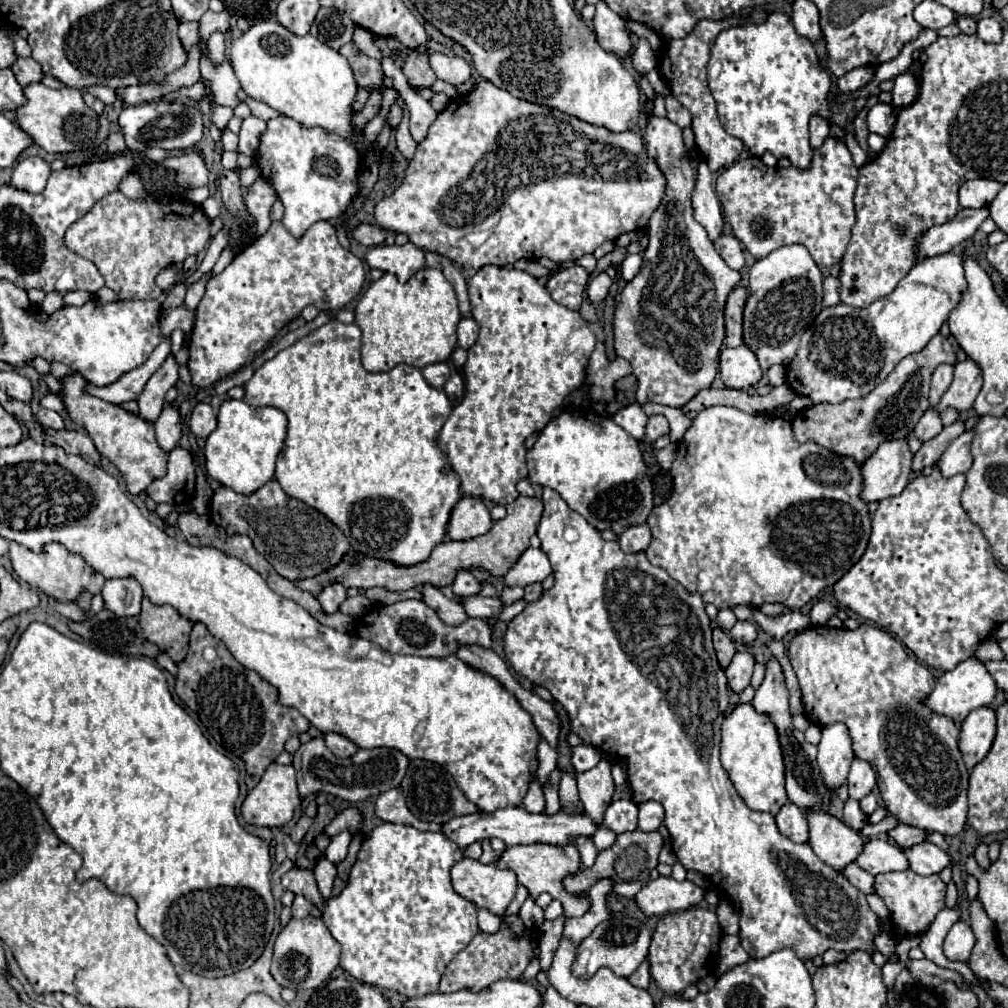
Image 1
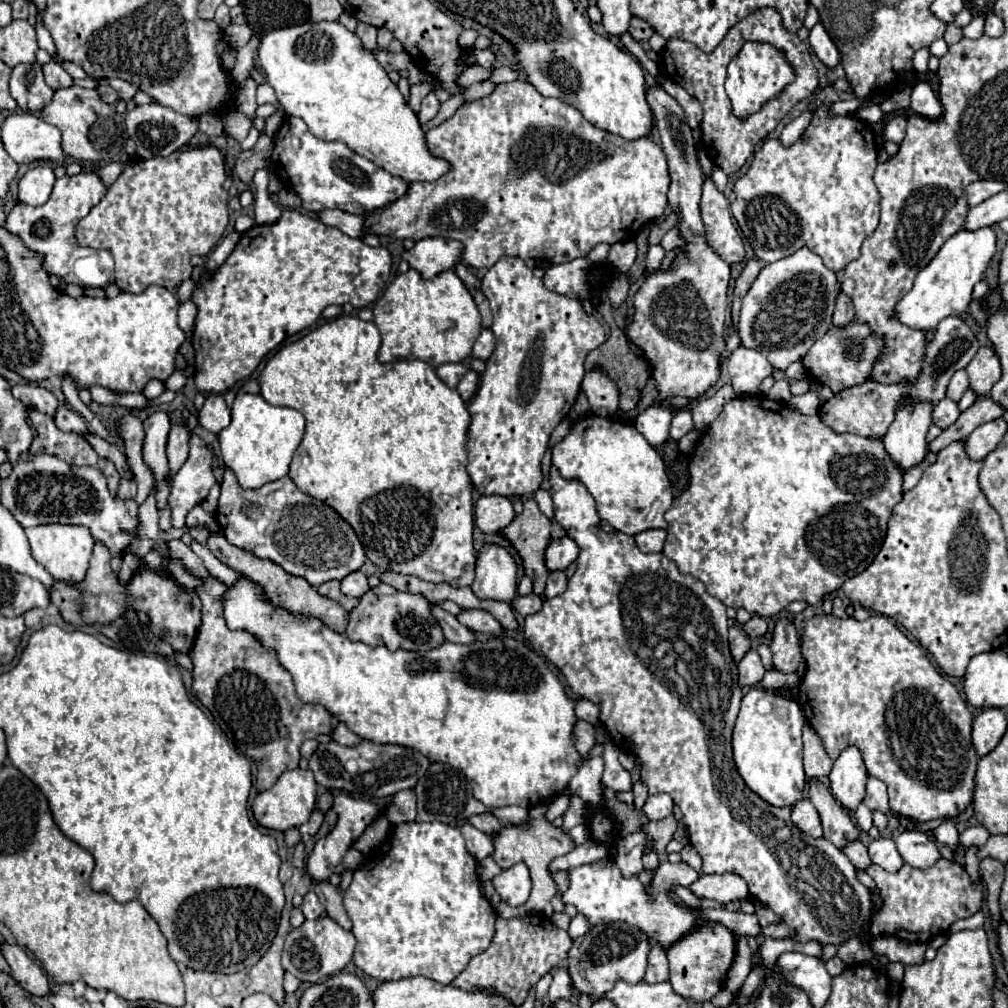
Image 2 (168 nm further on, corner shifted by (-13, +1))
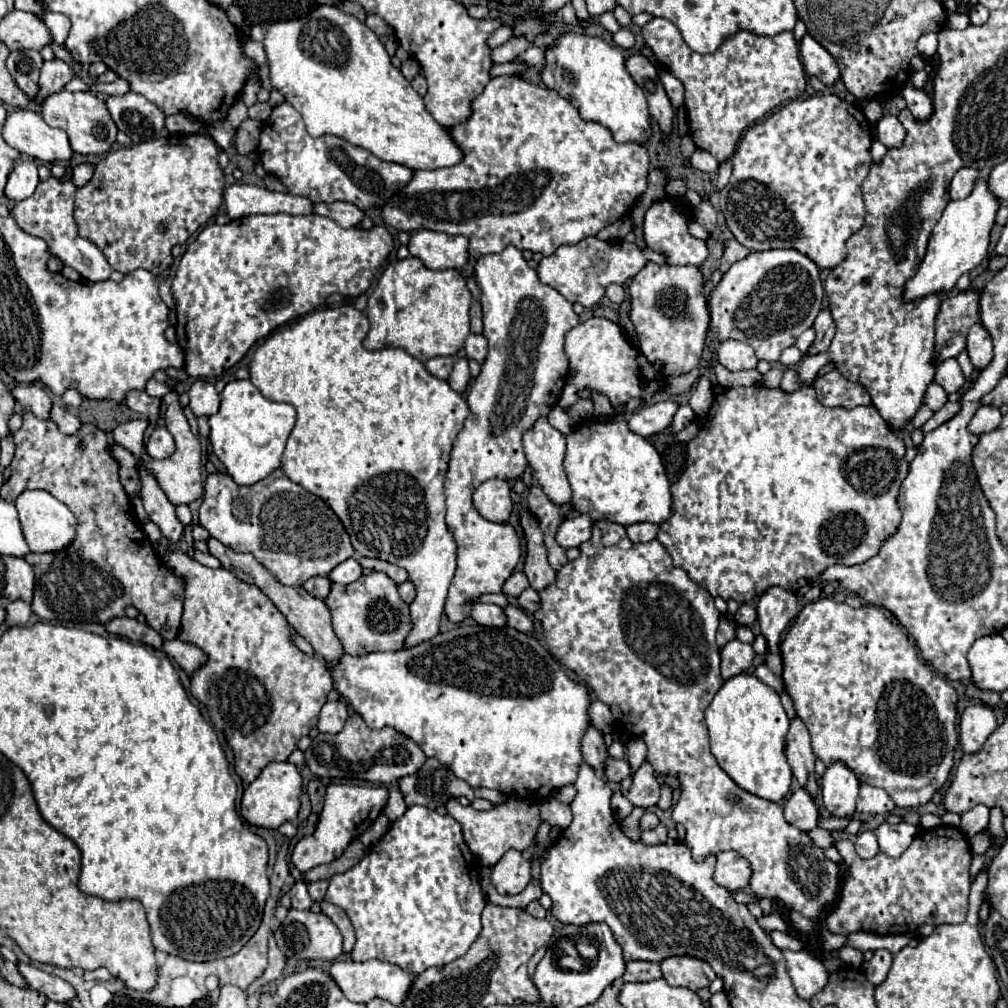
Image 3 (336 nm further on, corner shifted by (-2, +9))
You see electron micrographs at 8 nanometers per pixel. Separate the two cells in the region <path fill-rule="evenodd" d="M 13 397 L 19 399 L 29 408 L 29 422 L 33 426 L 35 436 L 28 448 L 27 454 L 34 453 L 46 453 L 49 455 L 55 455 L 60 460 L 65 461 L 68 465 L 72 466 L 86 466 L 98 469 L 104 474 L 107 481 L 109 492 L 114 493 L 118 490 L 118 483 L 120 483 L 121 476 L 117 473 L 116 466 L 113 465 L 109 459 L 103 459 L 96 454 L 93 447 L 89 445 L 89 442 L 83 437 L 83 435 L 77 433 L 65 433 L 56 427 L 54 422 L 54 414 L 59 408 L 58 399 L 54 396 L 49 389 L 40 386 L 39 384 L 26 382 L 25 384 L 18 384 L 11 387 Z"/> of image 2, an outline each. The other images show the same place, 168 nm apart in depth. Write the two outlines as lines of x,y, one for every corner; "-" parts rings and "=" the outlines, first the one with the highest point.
26,382
11,387
13,397
19,399
29,409
36,409
40,413
44,413
54,418
56,410
59,408
58,399
49,389
39,384
=
29,409
29,422
33,426
35,436
28,448
27,454
34,453
46,453
49,455
55,455
60,460
65,461
68,465
72,466
86,466
98,469
104,474
107,481
109,492
114,493
118,490
118,483
120,483
121,476
117,473
116,466
113,465
109,459
103,459
96,454
93,447
89,445
89,442
83,437
83,435
77,433
65,433
56,427
53,417
40,413
36,409

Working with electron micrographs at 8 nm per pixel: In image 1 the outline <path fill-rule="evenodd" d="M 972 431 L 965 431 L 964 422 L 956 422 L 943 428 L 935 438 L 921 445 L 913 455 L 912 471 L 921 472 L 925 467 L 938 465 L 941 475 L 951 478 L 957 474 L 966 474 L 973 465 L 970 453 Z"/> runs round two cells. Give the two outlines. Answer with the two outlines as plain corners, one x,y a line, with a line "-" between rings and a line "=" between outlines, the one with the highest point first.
957,419
951,426
944,427
935,438
922,443
921,449
913,455
912,471
921,472
927,466
935,467
951,442
964,431
964,422
=
964,431
958,438
947,447
941,459
938,460
938,467
945,478
951,478
957,474
966,474
973,465
973,458
970,453
972,431

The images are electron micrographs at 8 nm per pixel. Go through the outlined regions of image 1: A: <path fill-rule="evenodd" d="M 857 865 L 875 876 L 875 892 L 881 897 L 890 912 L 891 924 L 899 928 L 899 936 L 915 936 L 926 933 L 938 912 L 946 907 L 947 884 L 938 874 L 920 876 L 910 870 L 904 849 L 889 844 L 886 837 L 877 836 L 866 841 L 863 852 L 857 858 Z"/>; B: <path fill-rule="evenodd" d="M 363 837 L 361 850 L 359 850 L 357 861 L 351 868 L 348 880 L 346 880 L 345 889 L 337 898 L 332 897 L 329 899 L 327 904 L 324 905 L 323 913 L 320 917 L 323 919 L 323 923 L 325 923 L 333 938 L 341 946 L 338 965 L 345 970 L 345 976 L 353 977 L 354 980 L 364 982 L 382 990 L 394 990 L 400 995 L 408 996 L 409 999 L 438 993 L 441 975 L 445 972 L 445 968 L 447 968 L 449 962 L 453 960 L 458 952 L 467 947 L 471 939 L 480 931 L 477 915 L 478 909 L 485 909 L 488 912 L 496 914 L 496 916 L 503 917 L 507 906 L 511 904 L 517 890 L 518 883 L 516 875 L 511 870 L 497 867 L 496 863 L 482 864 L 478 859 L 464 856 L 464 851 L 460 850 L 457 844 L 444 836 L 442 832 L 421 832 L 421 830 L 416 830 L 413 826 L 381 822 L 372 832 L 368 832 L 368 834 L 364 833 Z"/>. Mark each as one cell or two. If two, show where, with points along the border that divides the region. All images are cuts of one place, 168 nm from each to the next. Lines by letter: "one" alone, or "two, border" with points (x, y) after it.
A: two, border (909, 869), (878, 873), (875, 876)
B: two, border (464, 857), (461, 857), (450, 868), (450, 881), (452, 887), (477, 909)

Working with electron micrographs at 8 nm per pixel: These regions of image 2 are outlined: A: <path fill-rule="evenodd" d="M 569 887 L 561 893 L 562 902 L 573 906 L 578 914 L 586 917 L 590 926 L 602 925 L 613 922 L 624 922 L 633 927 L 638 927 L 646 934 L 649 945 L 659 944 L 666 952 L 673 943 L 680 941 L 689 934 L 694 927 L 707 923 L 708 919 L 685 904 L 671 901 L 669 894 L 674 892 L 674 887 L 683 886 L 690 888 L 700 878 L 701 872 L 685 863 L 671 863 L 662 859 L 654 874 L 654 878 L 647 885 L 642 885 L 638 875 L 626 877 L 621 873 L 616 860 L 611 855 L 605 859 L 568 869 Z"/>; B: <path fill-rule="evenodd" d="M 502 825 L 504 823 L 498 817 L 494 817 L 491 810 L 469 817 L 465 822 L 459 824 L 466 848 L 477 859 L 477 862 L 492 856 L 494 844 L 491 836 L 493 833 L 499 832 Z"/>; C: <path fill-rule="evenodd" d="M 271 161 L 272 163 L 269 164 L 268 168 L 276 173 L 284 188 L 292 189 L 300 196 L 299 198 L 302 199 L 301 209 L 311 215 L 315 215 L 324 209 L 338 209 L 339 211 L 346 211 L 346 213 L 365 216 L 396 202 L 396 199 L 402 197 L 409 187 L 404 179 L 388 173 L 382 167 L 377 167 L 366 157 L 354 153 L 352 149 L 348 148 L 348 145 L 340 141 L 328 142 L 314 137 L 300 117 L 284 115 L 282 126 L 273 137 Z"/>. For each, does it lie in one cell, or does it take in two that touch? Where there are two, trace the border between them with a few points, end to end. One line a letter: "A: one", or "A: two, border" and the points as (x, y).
A: one
B: two, border (466, 822), (473, 824), (490, 836)
C: one

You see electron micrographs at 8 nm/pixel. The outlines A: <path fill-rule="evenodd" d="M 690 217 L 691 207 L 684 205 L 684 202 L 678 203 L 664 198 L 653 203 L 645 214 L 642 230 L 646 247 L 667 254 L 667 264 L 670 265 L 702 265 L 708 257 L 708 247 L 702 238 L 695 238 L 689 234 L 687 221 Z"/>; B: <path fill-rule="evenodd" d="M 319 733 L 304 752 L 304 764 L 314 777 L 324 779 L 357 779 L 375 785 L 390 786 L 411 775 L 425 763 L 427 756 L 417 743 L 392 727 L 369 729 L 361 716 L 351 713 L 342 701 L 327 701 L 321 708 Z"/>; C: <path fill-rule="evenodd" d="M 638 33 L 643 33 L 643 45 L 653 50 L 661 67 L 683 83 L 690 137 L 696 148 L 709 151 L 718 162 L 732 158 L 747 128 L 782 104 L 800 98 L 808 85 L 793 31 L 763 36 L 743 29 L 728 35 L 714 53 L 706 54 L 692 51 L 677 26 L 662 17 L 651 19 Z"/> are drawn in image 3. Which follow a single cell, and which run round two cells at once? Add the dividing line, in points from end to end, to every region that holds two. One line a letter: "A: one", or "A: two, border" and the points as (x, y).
A: one
B: two, border (350, 712), (340, 731), (321, 733)
C: one

